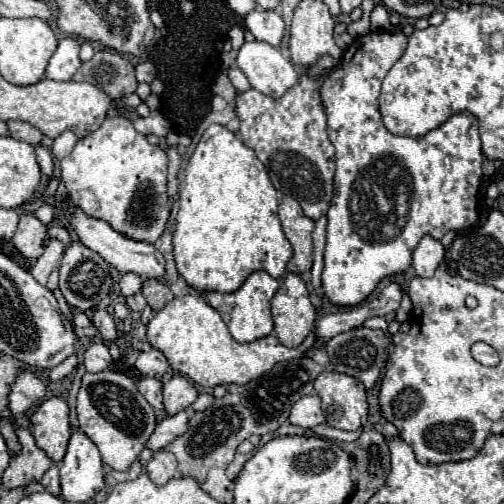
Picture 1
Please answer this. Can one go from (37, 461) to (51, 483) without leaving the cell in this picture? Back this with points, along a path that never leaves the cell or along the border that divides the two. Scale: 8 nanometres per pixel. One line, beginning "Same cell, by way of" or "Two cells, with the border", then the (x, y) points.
Two cells, with the border (39, 482), (45, 471), (54, 464)

